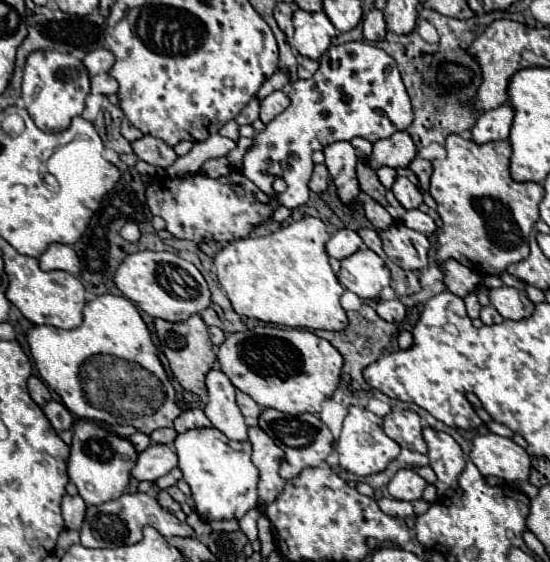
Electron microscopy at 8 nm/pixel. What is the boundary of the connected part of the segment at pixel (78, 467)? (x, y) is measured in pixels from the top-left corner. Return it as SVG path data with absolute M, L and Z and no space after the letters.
M79 420L73 426L73 444L67 470L85 504L103 504L107 500L119 498L129 484L131 468L135 462L137 452L129 440L115 438L109 430L101 428L97 422L91 420Z

